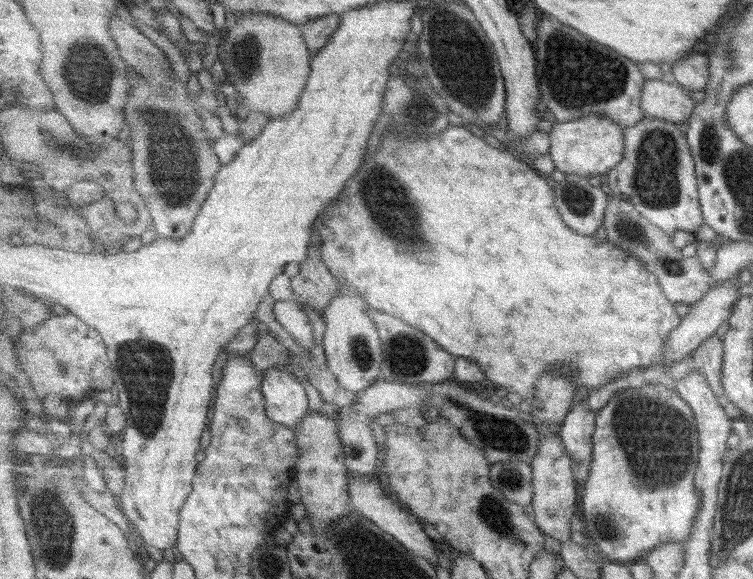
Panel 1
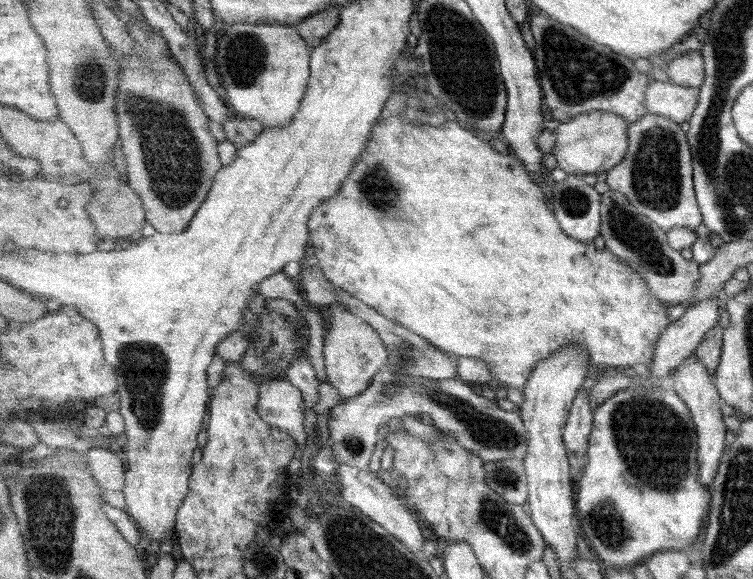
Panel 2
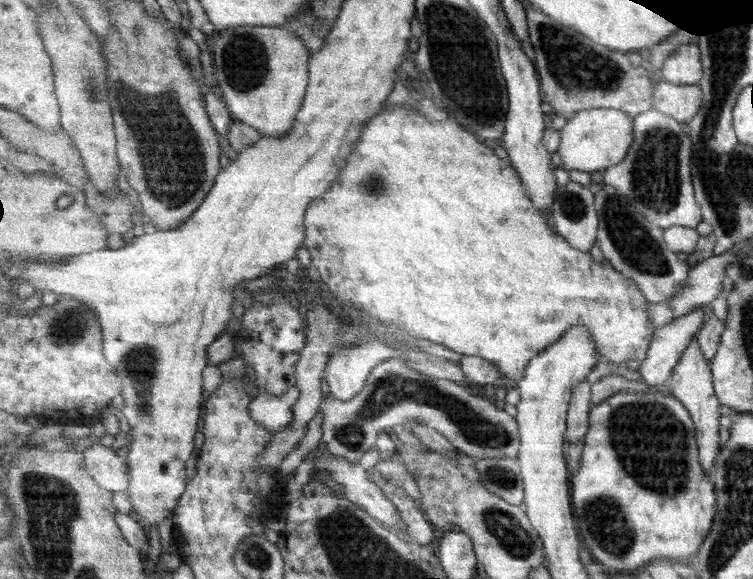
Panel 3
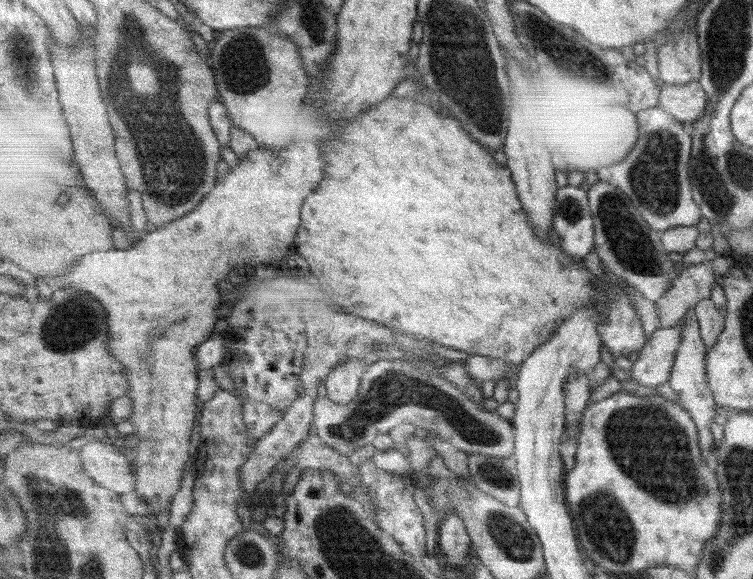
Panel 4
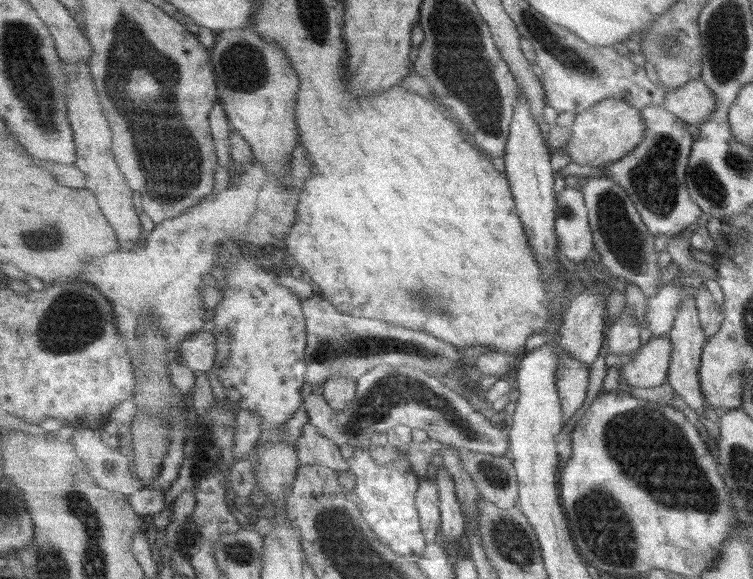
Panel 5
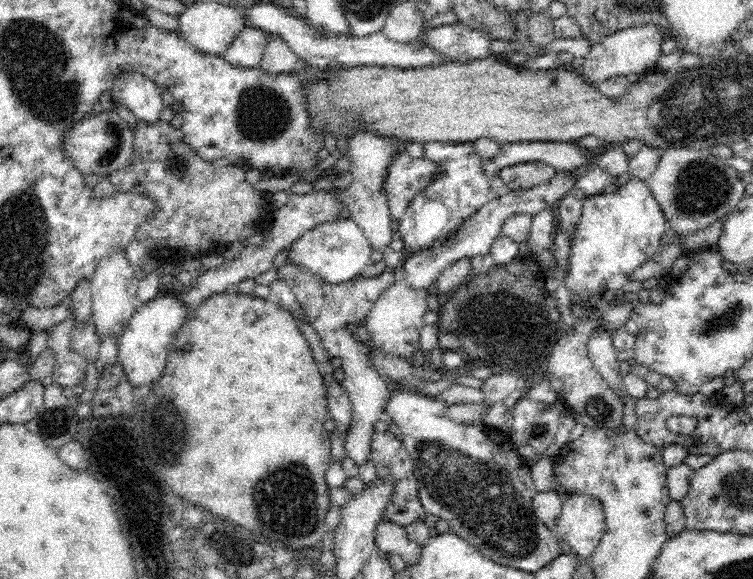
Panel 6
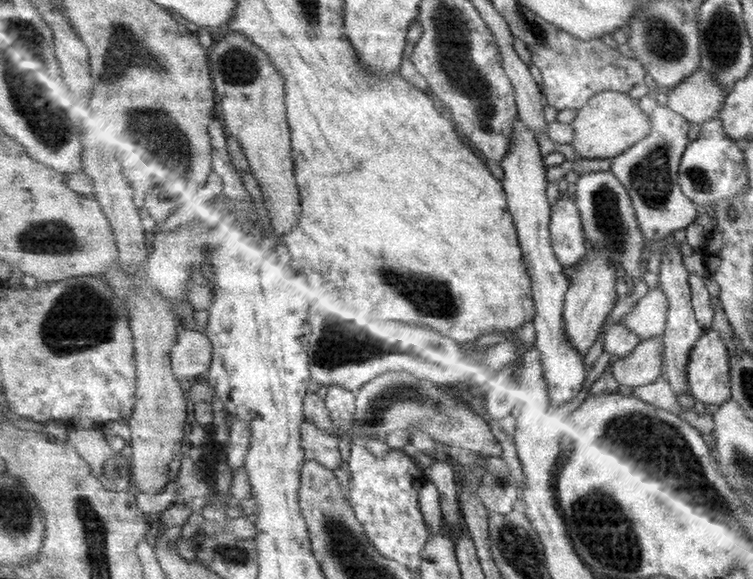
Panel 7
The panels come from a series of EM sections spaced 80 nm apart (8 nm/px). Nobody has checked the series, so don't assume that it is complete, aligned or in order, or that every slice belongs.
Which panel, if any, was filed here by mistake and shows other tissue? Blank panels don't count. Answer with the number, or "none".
6

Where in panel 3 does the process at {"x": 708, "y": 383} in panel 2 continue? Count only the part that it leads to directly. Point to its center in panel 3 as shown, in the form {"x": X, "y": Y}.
{"x": 692, "y": 384}

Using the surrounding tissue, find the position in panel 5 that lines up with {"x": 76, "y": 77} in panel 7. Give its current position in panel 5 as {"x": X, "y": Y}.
{"x": 80, "y": 79}

